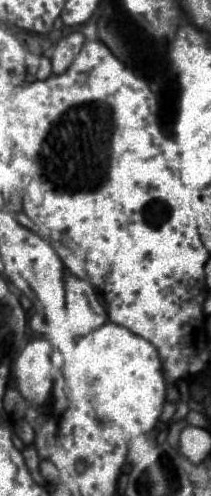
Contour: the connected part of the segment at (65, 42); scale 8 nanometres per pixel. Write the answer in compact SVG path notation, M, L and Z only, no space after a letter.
M74 31L74 33L70 33L70 35L66 35L66 37L62 37L58 41L58 45L56 45L54 53L52 53L52 71L56 75L64 73L70 67L76 53L80 53L84 41L86 41L86 37L80 31Z

